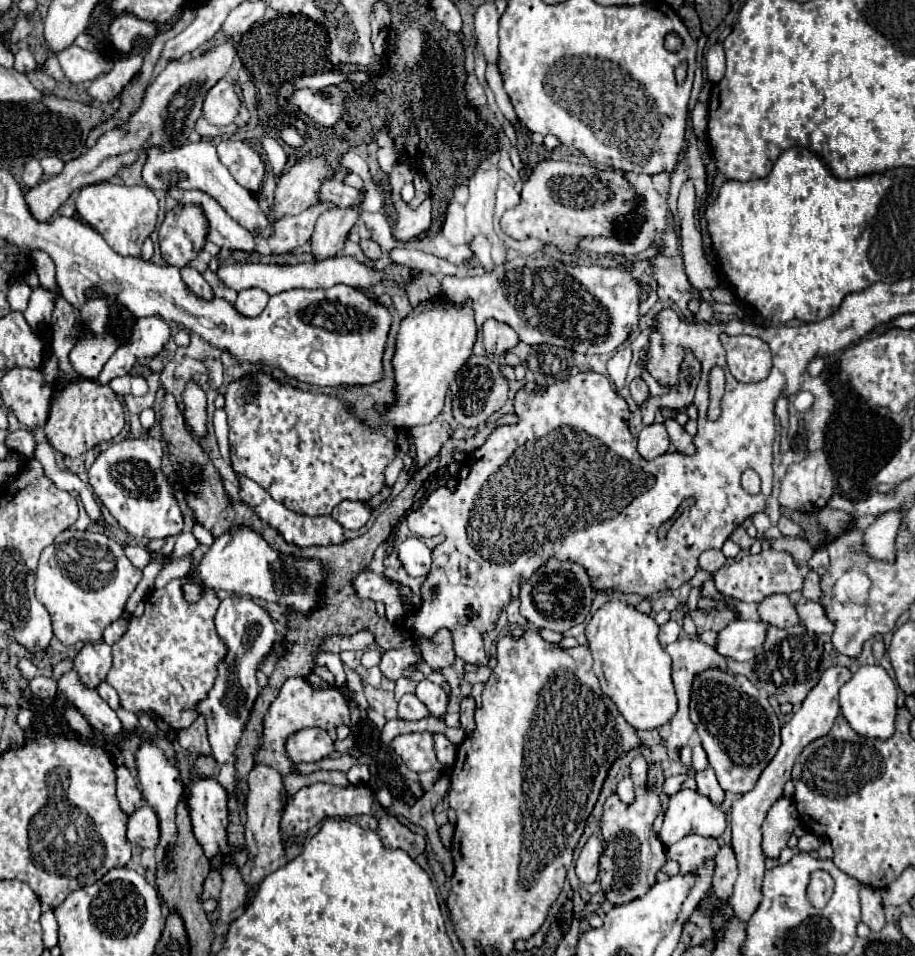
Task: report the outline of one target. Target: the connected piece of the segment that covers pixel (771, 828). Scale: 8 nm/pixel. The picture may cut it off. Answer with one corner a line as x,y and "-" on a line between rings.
777,799
765,821
763,821
763,855
769,859
777,859
779,853
787,847
787,839
793,835
795,827
799,825
799,815
791,799

